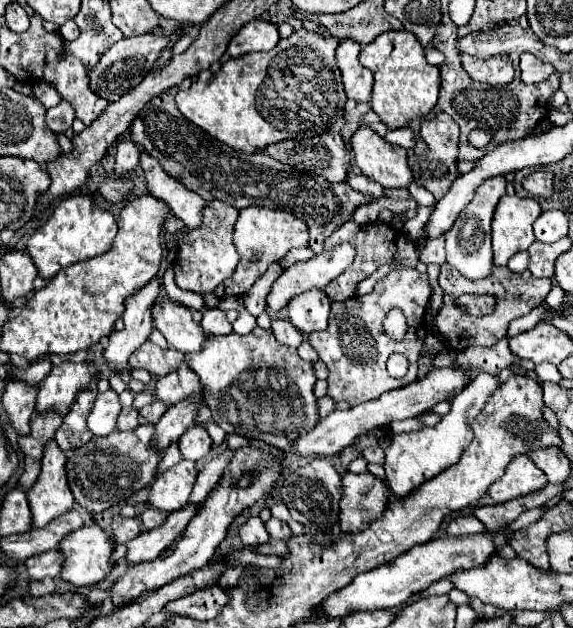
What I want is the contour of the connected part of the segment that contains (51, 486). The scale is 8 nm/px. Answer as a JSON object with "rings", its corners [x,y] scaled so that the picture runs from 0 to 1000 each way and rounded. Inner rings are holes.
{"rings":[[[89,702],[72,734],[72,753],[54,782],[47,782],[58,842],[79,839],[127,807],[127,788],[117,775],[117,756],[110,744],[113,731],[117,728],[103,709]]]}

